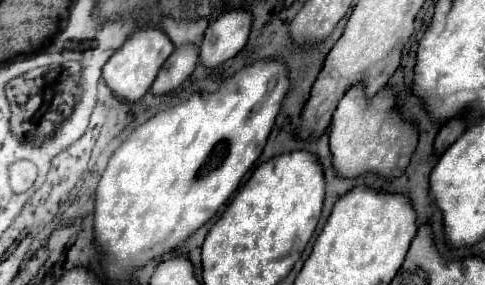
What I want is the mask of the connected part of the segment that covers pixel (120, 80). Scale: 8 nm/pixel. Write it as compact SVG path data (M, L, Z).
M144 26L136 32L132 32L128 36L128 40L122 44L122 48L118 48L110 56L110 60L104 64L102 78L106 80L108 88L118 98L124 98L128 102L136 102L152 86L154 76L158 74L158 68L164 64L164 60L170 56L172 50L174 50L174 44L170 42L170 38L162 30L158 30L156 26Z

